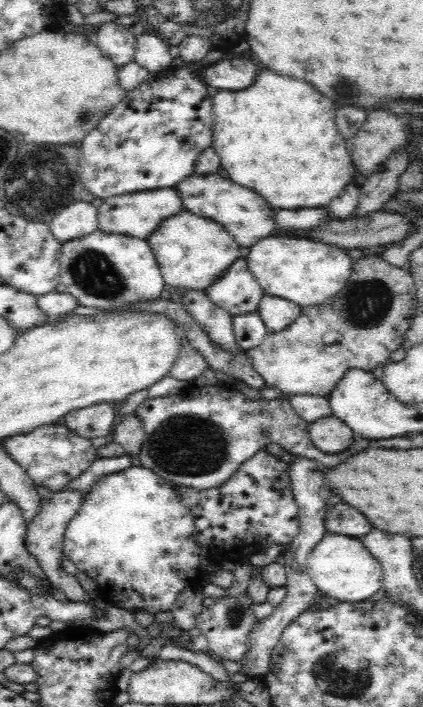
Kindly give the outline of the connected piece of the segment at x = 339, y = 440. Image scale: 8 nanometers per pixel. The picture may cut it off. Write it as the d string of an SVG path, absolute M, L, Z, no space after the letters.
M324 416L307 424L307 432L314 447L327 454L336 454L355 442L351 429L339 418Z

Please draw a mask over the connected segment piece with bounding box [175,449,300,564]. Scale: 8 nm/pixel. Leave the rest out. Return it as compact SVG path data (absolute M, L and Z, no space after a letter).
M260 449L252 458L238 467L238 470L226 482L214 488L198 490L190 487L176 487L181 504L194 516L195 538L200 546L208 549L210 558L228 560L228 562L244 562L246 558L264 550L270 545L290 544L300 532L300 508L295 502L288 476L288 463Z

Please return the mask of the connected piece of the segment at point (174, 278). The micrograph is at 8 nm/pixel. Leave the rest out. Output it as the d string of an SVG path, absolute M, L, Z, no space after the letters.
M180 208L176 215L168 216L168 219L148 236L146 242L154 253L164 282L178 290L187 288L190 291L205 292L236 258L240 258L238 253L241 246L221 224L184 208Z

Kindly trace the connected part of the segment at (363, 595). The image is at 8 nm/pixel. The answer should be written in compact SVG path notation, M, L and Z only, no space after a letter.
M325 533L308 554L306 570L317 590L341 602L360 602L383 588L383 566L358 537Z

